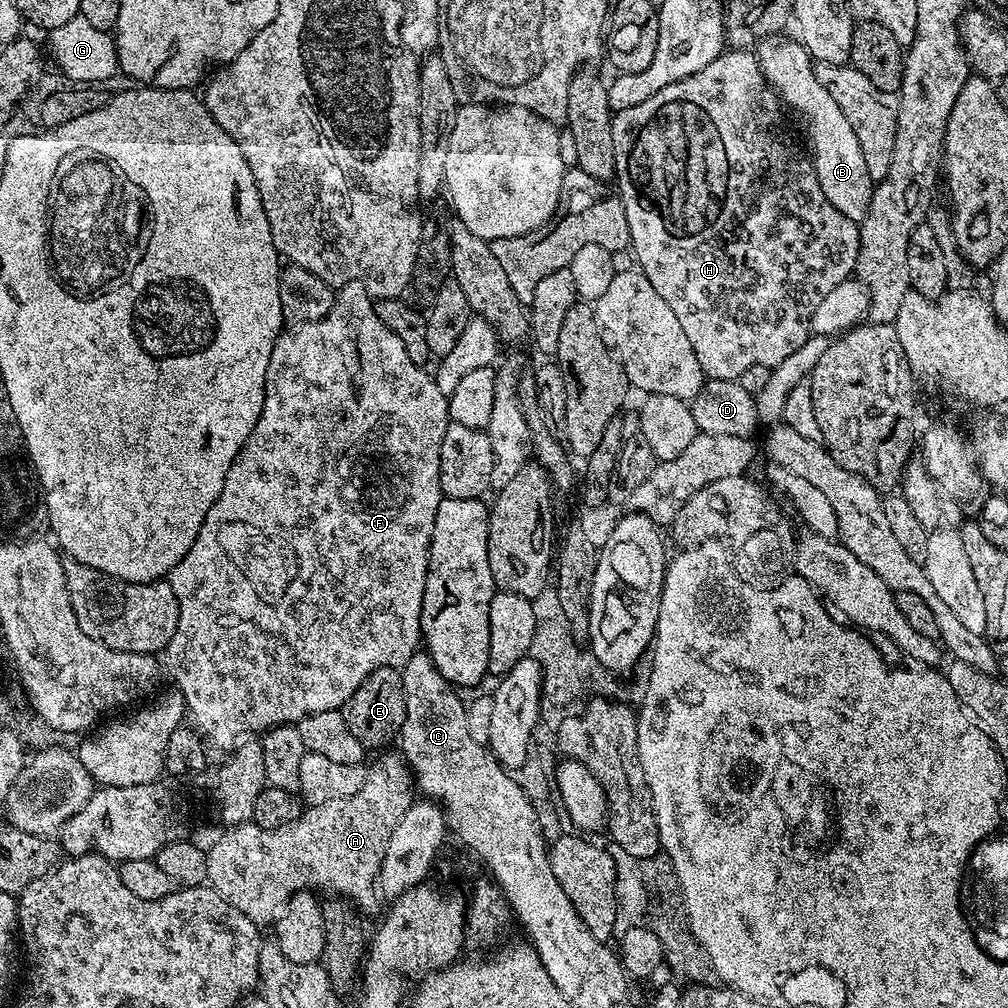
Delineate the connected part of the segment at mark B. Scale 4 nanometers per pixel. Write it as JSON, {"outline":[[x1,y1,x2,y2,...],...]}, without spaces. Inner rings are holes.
{"outline":[[777,34,760,41,758,45,760,70,765,80,771,84,772,91,779,95,781,101,787,107,789,104,808,123,808,140,812,143,810,156,814,161,818,186,822,186,822,194,830,202,830,206,834,206,834,210,846,214,846,218,857,222,862,221,866,218,868,207,872,201,874,182,870,178,870,170,866,170,866,158,862,158,862,146,858,146,858,134,854,134,850,122,846,122,842,110,838,110,838,102,834,102,834,98,830,98,826,86,822,86,822,82,818,82,814,61,804,49,804,45,800,43,799,39,787,40,786,37,787,35]]}

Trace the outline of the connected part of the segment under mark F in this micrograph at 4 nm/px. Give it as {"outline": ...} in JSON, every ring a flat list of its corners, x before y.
{"outline":[[356,280,343,285,335,293,331,310,321,320,289,327,287,330,281,331,280,337,274,342,274,350,270,354,270,366,266,366,262,414,258,418,250,438,246,438,246,442,234,458,234,462,226,474,226,482,222,482,222,494,218,494,214,506,210,506,210,510,202,522,202,530,198,530,198,538,194,538,194,546,190,546,190,550,184,555,182,562,178,562,178,566,174,566,170,573,170,583,174,594,178,598,180,614,178,616,178,630,174,630,174,638,170,638,166,649,168,672,172,675,173,682,176,683,173,685,184,695,184,707,191,723,195,725,201,737,213,749,216,747,231,750,241,743,242,738,249,734,264,734,269,729,280,725,297,725,301,718,310,714,322,714,326,710,343,709,354,694,354,690,358,690,358,686,362,686,364,679,370,674,374,674,374,670,379,668,403,669,404,664,410,662,410,658,421,647,420,615,422,614,422,594,424,593,426,574,428,573,428,551,434,534,434,518,438,518,438,506,442,499,440,451,442,450,442,437,445,436,450,423,448,397,442,394,442,390,438,390,433,373,424,371,428,370,425,370,421,365,410,362,410,354,406,354,406,346,402,346,402,342,398,342,396,335,378,318,373,297,369,296,367,290]]}

